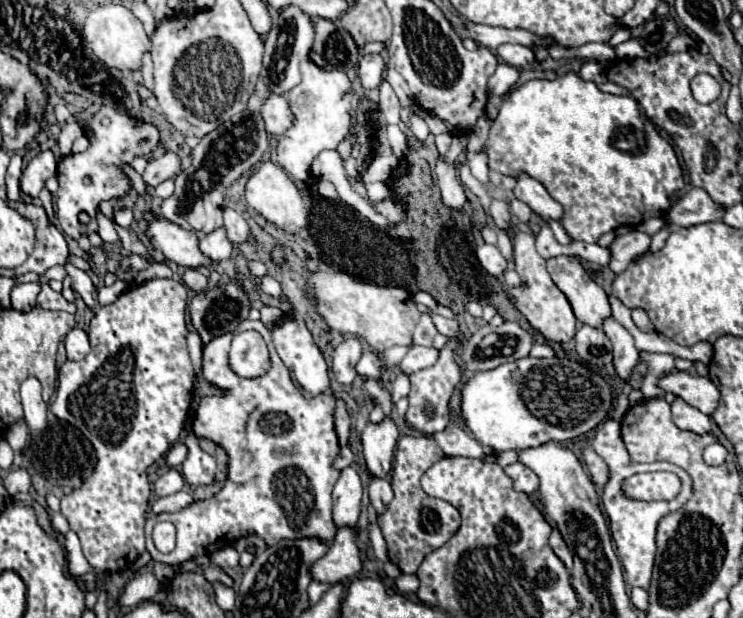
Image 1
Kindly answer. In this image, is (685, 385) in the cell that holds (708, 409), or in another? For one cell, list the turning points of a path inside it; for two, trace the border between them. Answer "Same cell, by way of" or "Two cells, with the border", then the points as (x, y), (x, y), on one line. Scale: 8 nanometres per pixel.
Same cell, by way of (701, 393)

